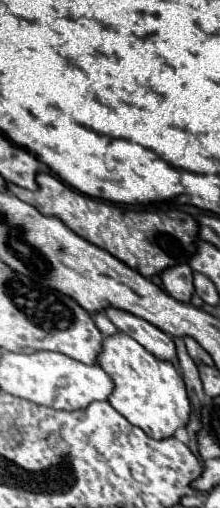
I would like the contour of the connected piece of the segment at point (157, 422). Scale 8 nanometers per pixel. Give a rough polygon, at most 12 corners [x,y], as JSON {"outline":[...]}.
{"outline":[[125,332],[103,338],[107,402],[163,440],[189,422],[179,370]]}

